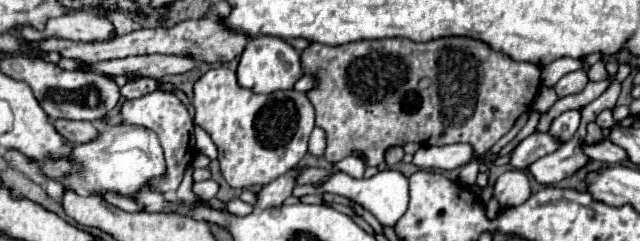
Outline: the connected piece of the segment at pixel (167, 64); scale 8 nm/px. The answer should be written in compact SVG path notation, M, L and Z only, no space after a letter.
M129 56L123 60L105 60L99 64L93 64L93 68L99 68L103 74L137 74L161 80L167 74L183 74L197 66L197 60L187 60L187 56Z

